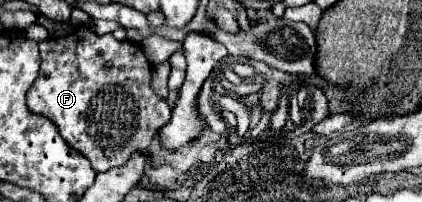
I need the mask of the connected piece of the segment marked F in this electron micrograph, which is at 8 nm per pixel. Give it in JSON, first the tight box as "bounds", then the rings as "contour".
{"bounds":[27,27,171,171],"contour":[[[77,27],[65,37],[39,41],[37,45],[41,53],[41,69],[27,93],[27,105],[33,113],[53,119],[61,137],[75,151],[85,155],[95,171],[119,167],[131,153],[145,151],[153,135],[171,119],[171,107],[167,101],[159,99],[149,85],[151,63],[139,43],[117,41],[113,35],[97,35],[89,27]]]}

